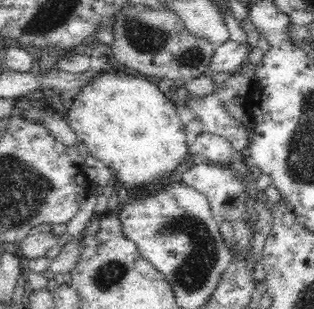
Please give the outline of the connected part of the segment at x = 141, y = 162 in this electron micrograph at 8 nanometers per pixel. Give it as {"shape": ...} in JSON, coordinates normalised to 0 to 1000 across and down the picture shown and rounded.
{"shape":[[[341,233],[293,256],[274,282],[261,282],[261,288],[245,298],[232,324],[232,343],[213,362],[213,392],[223,411],[242,427],[245,453],[258,456],[274,476],[280,498],[318,518],[338,544],[376,560],[379,573],[373,592],[379,592],[379,615],[392,625],[395,612],[452,612],[455,605],[471,605],[478,592],[494,595],[516,586],[516,579],[529,579],[529,573],[541,573],[541,566],[561,553],[561,540],[592,515],[602,476],[599,460],[592,460],[589,405],[573,388],[573,375],[567,375],[567,359],[561,353],[561,337],[551,337],[522,301],[510,294],[510,285],[494,269],[471,262],[462,249],[446,243],[424,249],[398,243],[389,233]]]}

